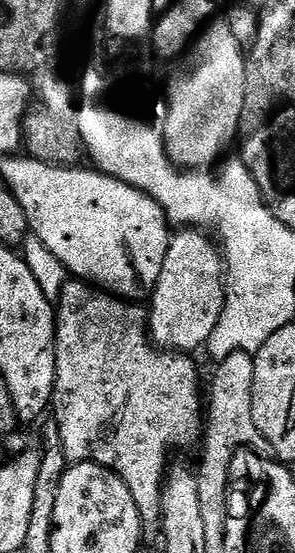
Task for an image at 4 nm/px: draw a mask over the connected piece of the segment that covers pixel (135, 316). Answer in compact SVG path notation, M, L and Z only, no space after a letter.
M71 278L61 289L57 299L57 315L55 317L55 389L51 395L51 408L55 416L53 422L59 427L61 446L65 450L71 464L100 464L110 472L115 472L129 486L133 494L133 502L137 502L137 510L141 514L144 537L158 537L161 532L160 521L163 519L163 486L169 472L167 459L174 448L191 448L203 439L205 427L205 396L199 393L199 368L191 361L186 352L166 351L156 347L148 335L148 309L135 302L128 302L113 296L102 288L86 283L78 278Z

